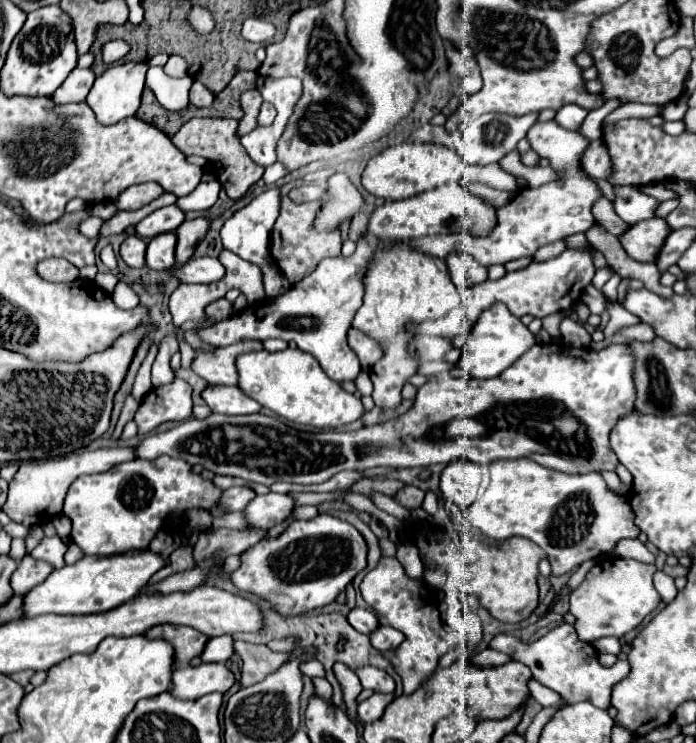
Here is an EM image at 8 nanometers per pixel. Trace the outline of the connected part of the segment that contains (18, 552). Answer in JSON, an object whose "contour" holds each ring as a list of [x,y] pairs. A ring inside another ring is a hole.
{"contour":[[[12,539],[9,555],[11,555],[11,557],[13,557],[13,559],[15,559],[16,561],[20,561],[21,559],[23,559],[23,557],[27,555],[24,539]]]}

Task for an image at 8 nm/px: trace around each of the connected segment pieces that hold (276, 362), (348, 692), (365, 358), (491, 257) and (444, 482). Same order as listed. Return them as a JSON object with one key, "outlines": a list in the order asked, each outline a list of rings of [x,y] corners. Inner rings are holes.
{"outlines":[[[[287,347],[279,353],[269,353],[265,349],[253,353],[241,353],[235,359],[237,367],[237,387],[255,399],[261,407],[271,409],[287,421],[301,425],[313,425],[319,429],[333,429],[339,425],[353,423],[363,417],[365,409],[357,395],[343,391],[339,383],[329,379],[313,355],[299,349]]],[[[335,663],[335,675],[337,675],[339,683],[341,683],[341,689],[343,689],[343,695],[345,695],[345,701],[347,701],[347,715],[355,723],[361,723],[363,725],[363,721],[357,715],[357,703],[355,703],[357,695],[363,689],[361,683],[359,683],[359,679],[357,679],[357,675],[347,665],[343,665],[343,663]]],[[[355,329],[349,331],[349,345],[357,353],[363,371],[367,371],[379,359],[379,355],[381,355],[379,345],[371,337],[361,335],[361,331],[355,331]]],[[[555,119],[537,121],[527,133],[527,139],[531,143],[531,149],[535,149],[541,159],[549,159],[551,167],[555,171],[561,171],[563,177],[559,181],[535,189],[521,189],[505,207],[497,209],[497,223],[485,237],[475,237],[471,231],[461,231],[449,235],[427,235],[421,239],[409,239],[405,243],[411,249],[437,259],[445,259],[455,249],[465,255],[473,255],[481,265],[489,267],[495,263],[503,265],[519,257],[533,257],[539,247],[573,233],[585,233],[587,227],[595,225],[591,205],[601,197],[601,191],[579,163],[579,157],[587,149],[589,141],[575,131],[559,127]]],[[[467,459],[451,461],[441,473],[441,493],[447,503],[467,509],[475,497],[481,483],[481,465]]]]}

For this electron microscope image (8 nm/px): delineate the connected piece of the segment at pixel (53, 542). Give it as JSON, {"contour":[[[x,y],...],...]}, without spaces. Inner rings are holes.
{"contour":[[[43,537],[31,555],[35,559],[47,559],[49,563],[53,563],[55,569],[59,569],[65,565],[63,563],[65,551],[67,551],[67,545],[59,537]]]}

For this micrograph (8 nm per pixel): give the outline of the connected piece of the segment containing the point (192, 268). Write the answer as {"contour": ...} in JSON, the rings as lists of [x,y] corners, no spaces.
{"contour":[[[197,257],[171,271],[171,275],[177,277],[179,283],[213,283],[223,277],[223,265],[215,257]]]}

